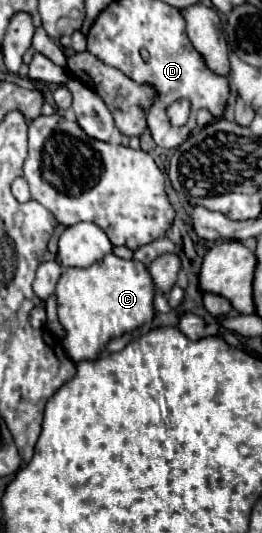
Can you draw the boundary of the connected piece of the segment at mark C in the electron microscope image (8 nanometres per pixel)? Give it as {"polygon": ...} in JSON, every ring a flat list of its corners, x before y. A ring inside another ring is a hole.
{"polygon":[[107,254,101,262,89,266,89,268,67,268,59,282,57,282,57,316,59,322,65,330,65,338,63,338,63,348,67,350,67,356,79,364,83,360,93,362,95,358,99,358,99,354,105,350,107,342,111,338,119,338,125,332,131,332,139,326,143,326,145,322,149,322,149,318,153,318,155,308,153,308,153,280,147,272,147,268,141,262,135,260,123,260,117,258,115,254]]}

